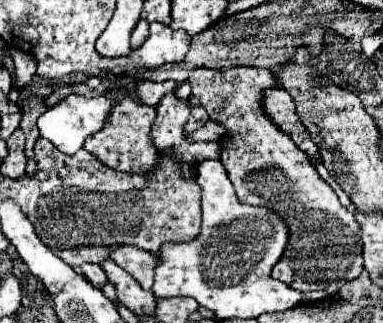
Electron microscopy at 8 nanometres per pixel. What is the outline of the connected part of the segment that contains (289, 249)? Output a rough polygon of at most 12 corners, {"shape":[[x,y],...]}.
{"shape":[[193,69],[241,203],[289,227],[273,277],[335,293],[361,229],[261,111],[269,69]]}

